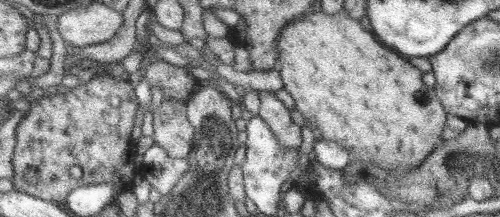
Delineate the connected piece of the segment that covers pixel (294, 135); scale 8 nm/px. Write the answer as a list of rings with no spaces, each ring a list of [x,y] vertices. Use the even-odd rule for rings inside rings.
[[[259,91],[258,115],[269,125],[282,148],[295,148],[301,144],[301,126],[291,119],[291,111],[279,101],[273,92]]]

